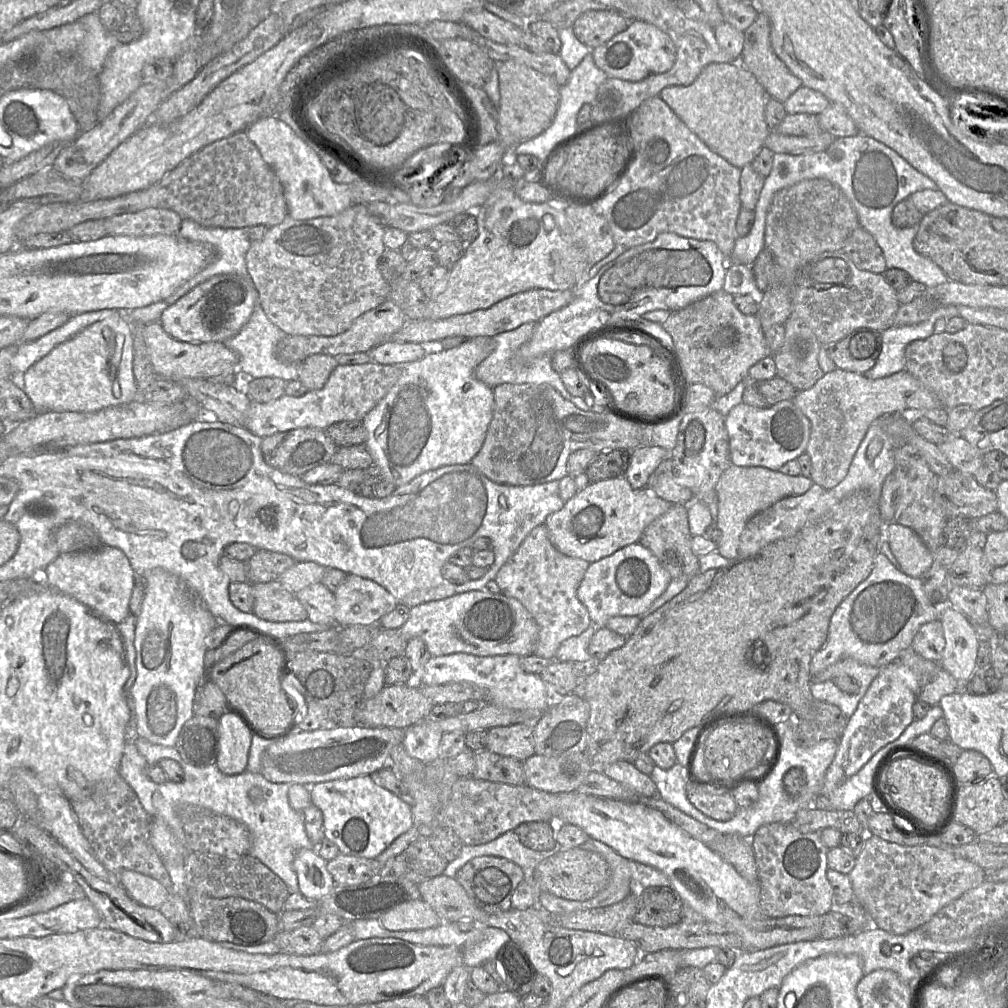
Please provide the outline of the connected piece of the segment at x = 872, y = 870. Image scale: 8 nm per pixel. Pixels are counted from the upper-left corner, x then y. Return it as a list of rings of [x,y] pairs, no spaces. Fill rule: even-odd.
[[[867,833],[864,847],[856,857],[849,878],[854,899],[864,909],[870,923],[889,933],[903,935],[921,927],[944,906],[983,883],[986,880],[986,871],[971,861],[937,847],[901,846]]]

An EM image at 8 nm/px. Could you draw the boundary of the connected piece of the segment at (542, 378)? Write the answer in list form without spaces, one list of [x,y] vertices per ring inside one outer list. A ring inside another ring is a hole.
[[[525,323],[514,330],[503,332],[492,337],[495,343],[495,349],[477,366],[475,376],[479,381],[491,388],[505,383],[548,384],[557,390],[564,399],[573,403],[571,401],[571,397],[565,392],[567,389],[564,387],[560,374],[554,371],[551,366],[552,354],[546,354],[528,364],[520,364],[520,362],[516,360],[516,352],[525,342],[530,339],[536,324],[537,323]]]

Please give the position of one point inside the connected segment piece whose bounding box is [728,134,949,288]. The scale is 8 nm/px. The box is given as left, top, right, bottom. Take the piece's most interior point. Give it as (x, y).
(874, 177)

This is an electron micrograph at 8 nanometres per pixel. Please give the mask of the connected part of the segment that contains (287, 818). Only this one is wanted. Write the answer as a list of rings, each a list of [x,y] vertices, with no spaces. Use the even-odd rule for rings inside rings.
[[[134,719],[132,727],[128,730],[128,740],[120,762],[119,774],[136,793],[148,816],[162,819],[176,840],[186,848],[186,836],[177,814],[179,805],[205,808],[243,823],[252,837],[252,847],[248,855],[257,858],[277,874],[285,882],[290,893],[300,892],[293,866],[295,855],[302,848],[317,850],[317,845],[313,846],[306,834],[303,812],[294,810],[289,803],[290,783],[272,782],[264,778],[261,773],[252,773],[248,770],[237,775],[227,775],[222,773],[216,764],[204,767],[192,766],[182,759],[175,747],[153,744],[145,738],[138,737]],[[165,758],[175,760],[182,767],[184,771],[182,782],[168,780],[158,784],[149,778],[148,763],[155,765]]]

